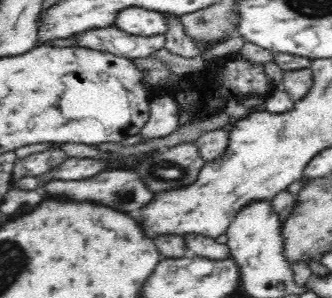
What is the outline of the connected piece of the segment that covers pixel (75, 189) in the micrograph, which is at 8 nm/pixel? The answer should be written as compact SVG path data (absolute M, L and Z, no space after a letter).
M111 170L111 172L101 172L93 178L87 180L73 180L73 182L65 182L65 180L53 180L47 184L47 192L49 194L57 194L57 196L65 196L69 200L91 200L91 202L99 202L105 204L109 208L121 208L121 210L139 210L143 206L147 206L153 198L153 192L141 182L141 178L135 172L125 172L125 170Z

